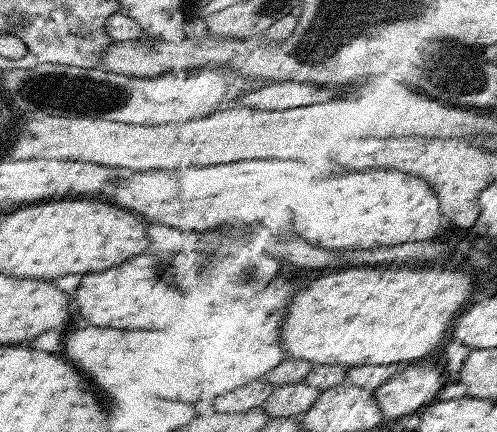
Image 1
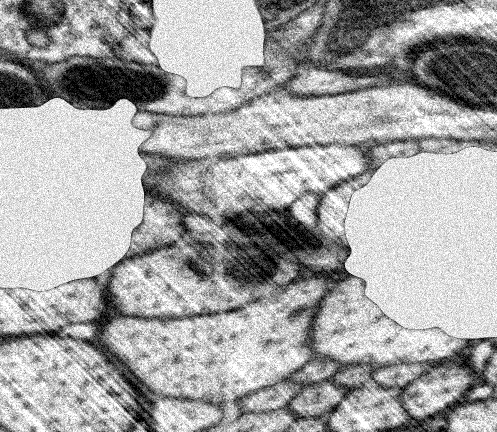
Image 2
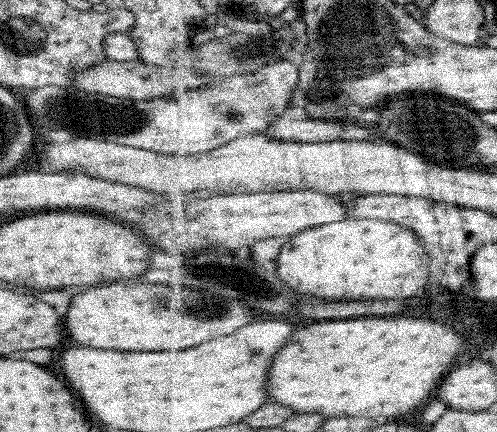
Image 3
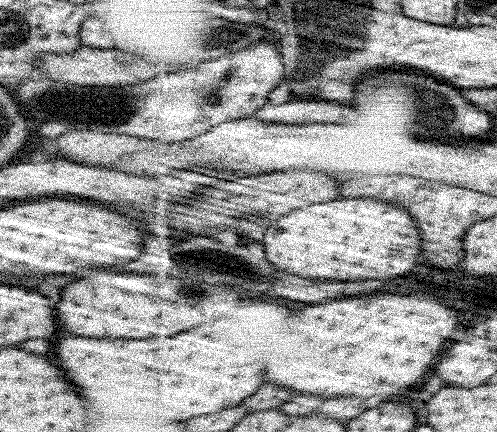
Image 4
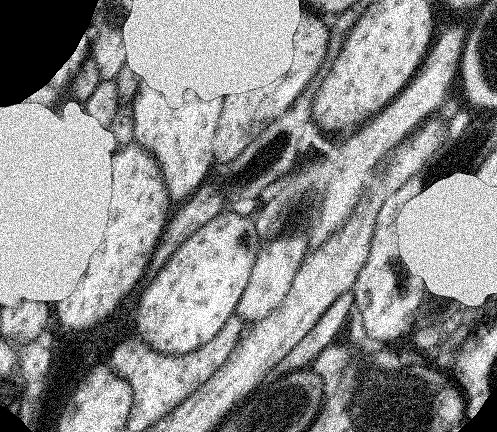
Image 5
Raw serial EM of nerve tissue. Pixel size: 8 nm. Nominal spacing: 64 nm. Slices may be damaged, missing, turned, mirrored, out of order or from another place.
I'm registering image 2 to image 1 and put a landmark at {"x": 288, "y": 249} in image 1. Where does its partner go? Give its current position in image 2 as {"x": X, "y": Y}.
{"x": 310, "y": 252}

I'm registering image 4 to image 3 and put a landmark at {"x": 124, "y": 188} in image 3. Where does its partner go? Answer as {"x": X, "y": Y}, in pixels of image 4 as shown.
{"x": 108, "y": 176}

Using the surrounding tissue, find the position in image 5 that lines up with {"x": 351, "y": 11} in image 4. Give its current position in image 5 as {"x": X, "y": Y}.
{"x": 378, "y": 425}

